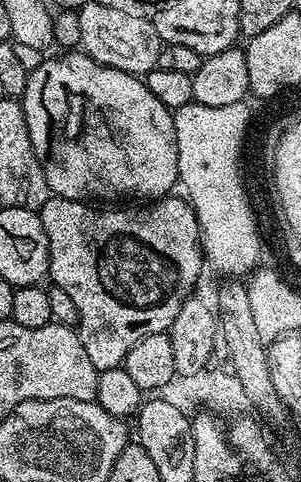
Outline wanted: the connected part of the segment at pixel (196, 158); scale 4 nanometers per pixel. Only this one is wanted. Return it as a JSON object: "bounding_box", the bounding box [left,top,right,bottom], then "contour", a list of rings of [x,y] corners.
{"bounding_box":[173,100,262,278],"contour":[[[246,100],[231,102],[228,106],[204,106],[191,102],[173,109],[180,188],[183,193],[194,197],[191,206],[196,218],[202,217],[206,229],[202,250],[210,253],[217,265],[216,273],[222,278],[242,278],[253,273],[262,256],[262,236],[258,233],[260,222],[250,215],[242,188],[239,188],[234,163],[243,125],[247,125],[252,117],[248,105]]]}

